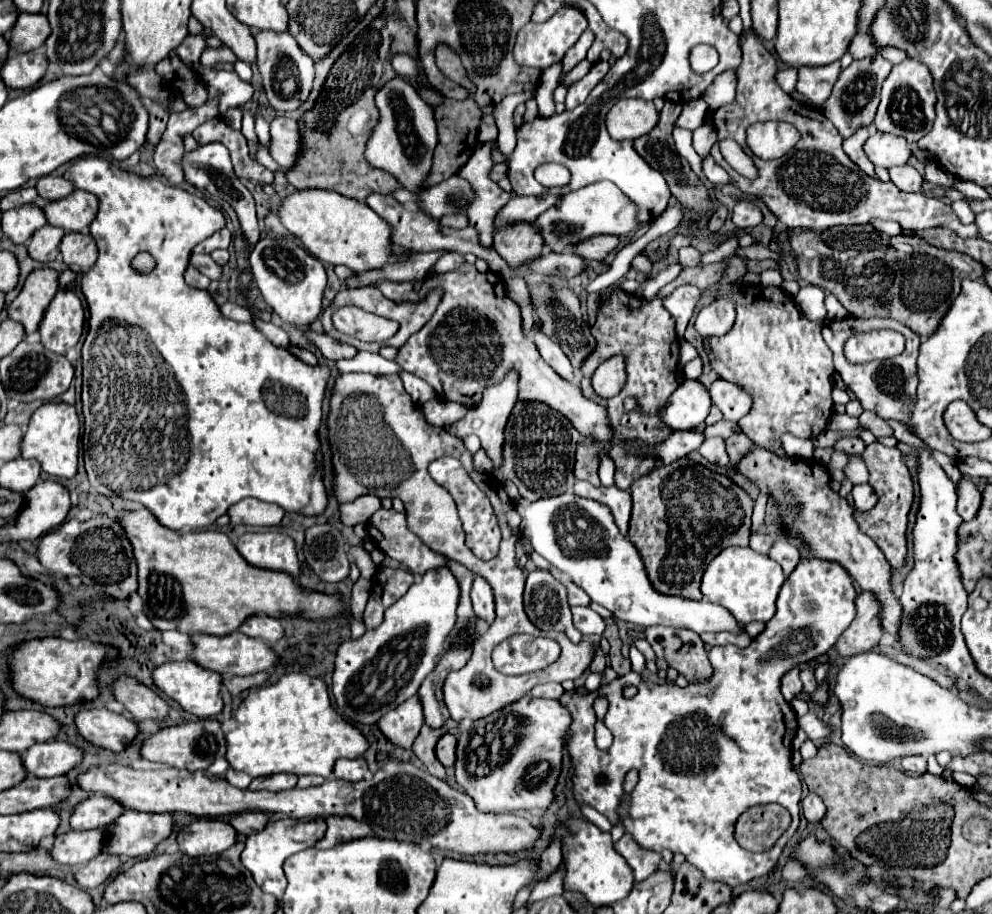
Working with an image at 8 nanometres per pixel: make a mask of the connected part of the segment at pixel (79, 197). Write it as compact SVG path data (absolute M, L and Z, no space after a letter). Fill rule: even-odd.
M74 191L72 195L52 201L44 207L48 225L62 227L66 231L82 231L90 227L98 213L98 197L88 191Z

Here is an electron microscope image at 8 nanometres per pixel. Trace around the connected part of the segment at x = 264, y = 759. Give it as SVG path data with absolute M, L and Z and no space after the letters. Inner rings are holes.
M288 673L280 677L280 681L274 685L266 685L250 691L250 695L238 707L234 717L238 721L238 727L226 735L226 741L228 741L226 759L232 765L232 769L246 771L250 777L284 773L284 769L290 769L286 773L294 773L294 775L330 777L334 771L334 761L342 757L358 759L368 751L368 745L370 745L358 727L342 719L342 715L338 715L332 709L326 683L306 673Z

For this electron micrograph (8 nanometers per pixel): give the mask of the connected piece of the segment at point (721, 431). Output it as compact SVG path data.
M718 421L718 423L710 425L710 427L706 427L704 429L704 435L706 437L722 437L722 439L728 439L732 433L738 433L738 431L740 431L738 425L732 427L732 423L728 423L728 421Z

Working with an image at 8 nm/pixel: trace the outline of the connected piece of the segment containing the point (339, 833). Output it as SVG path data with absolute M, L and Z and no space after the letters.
M326 817L326 823L328 823L328 831L326 831L324 839L318 841L318 845L316 845L318 849L330 849L342 841L374 835L370 825L366 825L362 821L354 821L352 817Z

